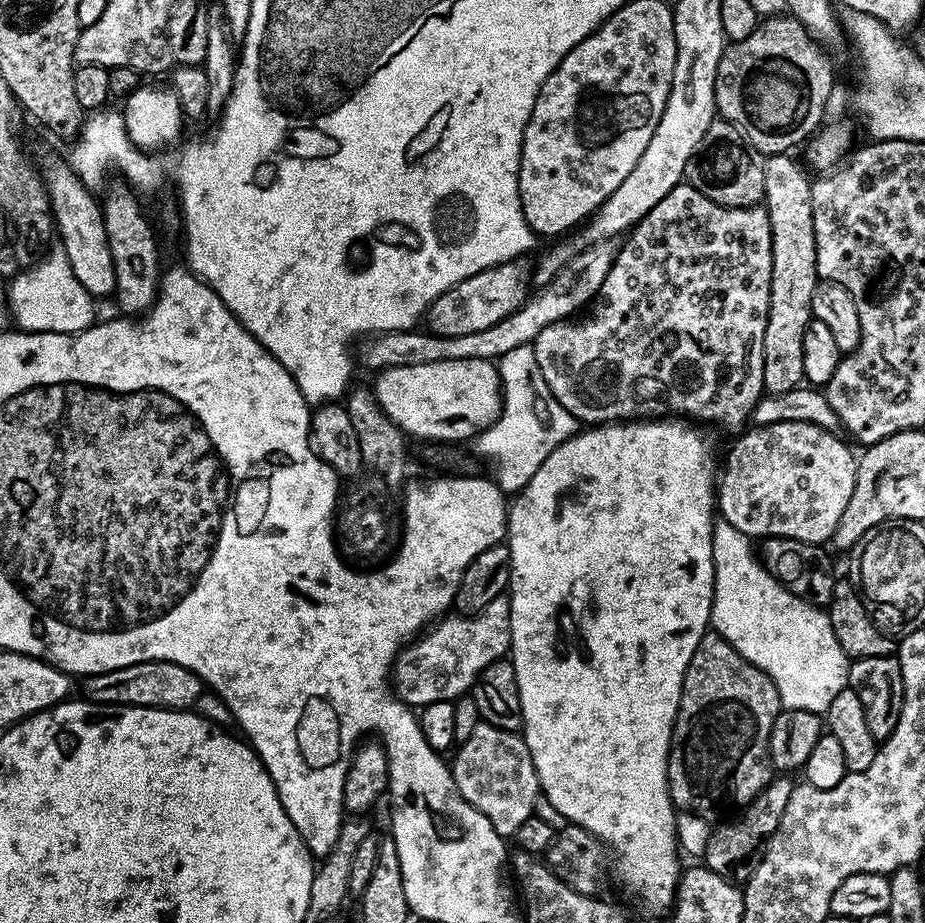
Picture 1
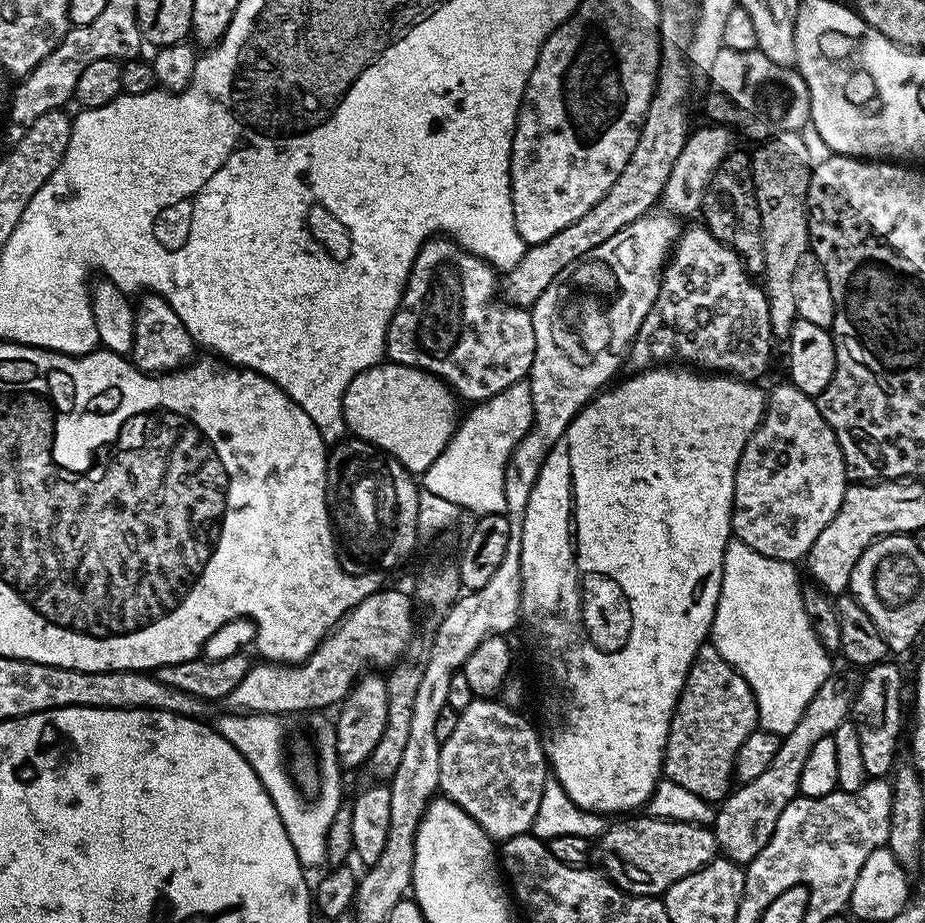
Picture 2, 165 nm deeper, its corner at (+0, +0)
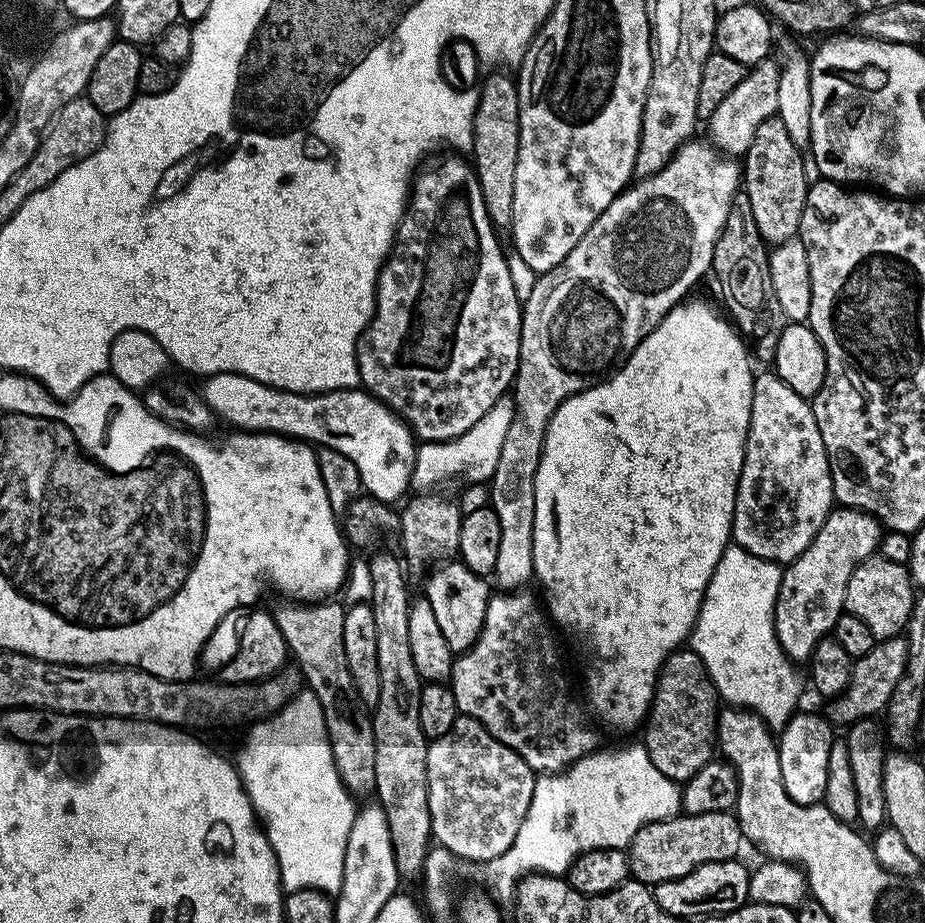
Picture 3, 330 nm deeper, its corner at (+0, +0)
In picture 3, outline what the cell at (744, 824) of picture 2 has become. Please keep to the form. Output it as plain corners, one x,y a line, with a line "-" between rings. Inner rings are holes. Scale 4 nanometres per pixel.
903,635
891,636
889,640
877,642
870,654
855,657
848,689
829,703
832,705
826,711
827,719
833,725
847,726
879,717
879,712
881,715
888,707
890,694
894,694
894,686
898,686
898,678
902,678
902,670
906,670
907,649
908,641

